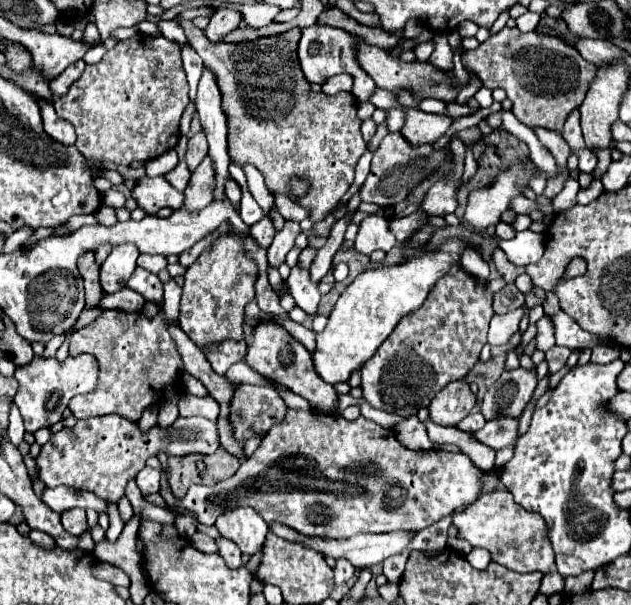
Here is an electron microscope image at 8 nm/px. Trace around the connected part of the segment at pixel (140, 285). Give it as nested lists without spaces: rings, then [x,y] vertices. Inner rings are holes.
[[[137,267],[133,271],[133,275],[127,281],[127,287],[141,293],[145,299],[149,301],[163,301],[163,283],[159,281],[159,277],[151,271],[145,271],[141,267]]]

